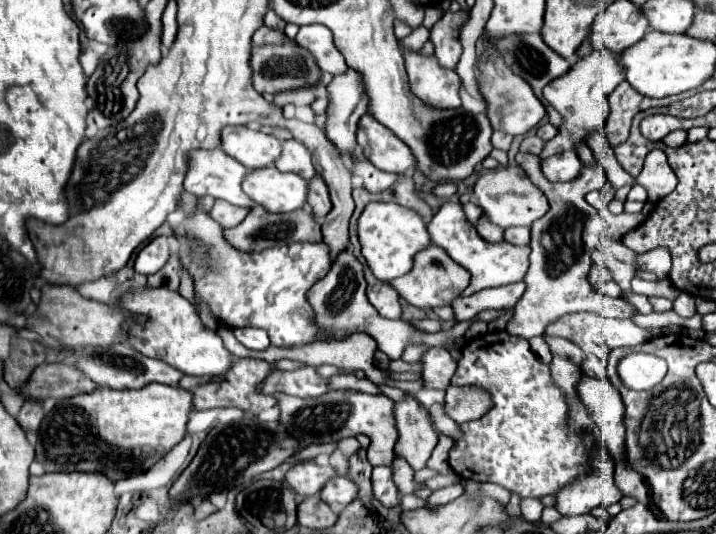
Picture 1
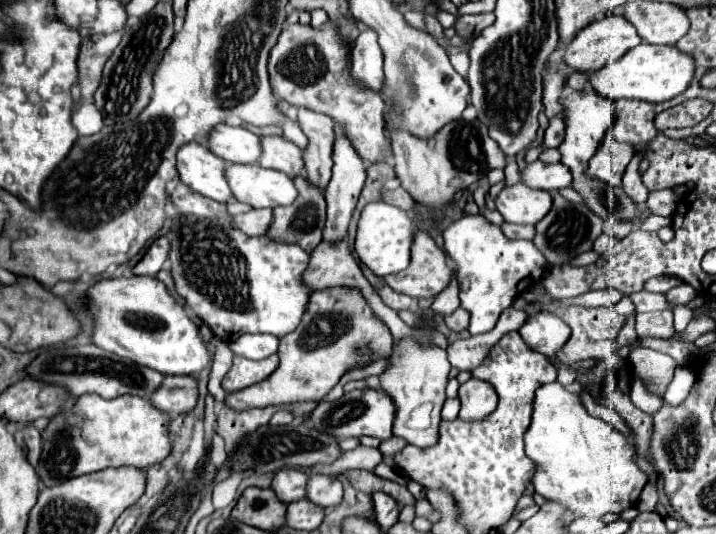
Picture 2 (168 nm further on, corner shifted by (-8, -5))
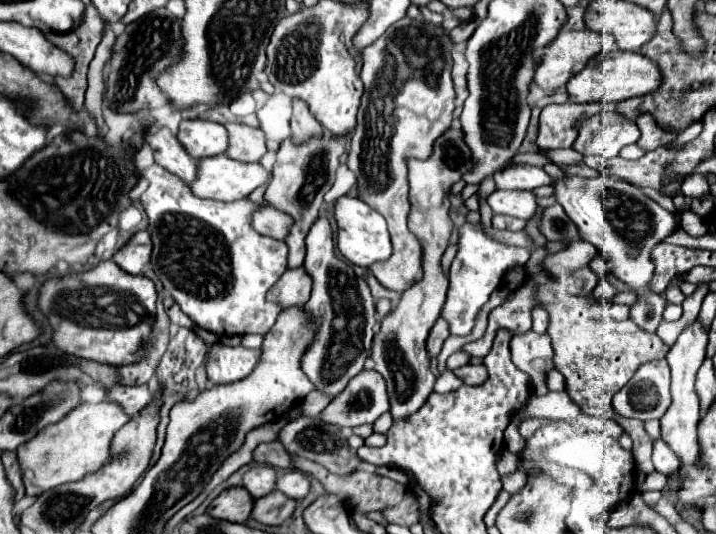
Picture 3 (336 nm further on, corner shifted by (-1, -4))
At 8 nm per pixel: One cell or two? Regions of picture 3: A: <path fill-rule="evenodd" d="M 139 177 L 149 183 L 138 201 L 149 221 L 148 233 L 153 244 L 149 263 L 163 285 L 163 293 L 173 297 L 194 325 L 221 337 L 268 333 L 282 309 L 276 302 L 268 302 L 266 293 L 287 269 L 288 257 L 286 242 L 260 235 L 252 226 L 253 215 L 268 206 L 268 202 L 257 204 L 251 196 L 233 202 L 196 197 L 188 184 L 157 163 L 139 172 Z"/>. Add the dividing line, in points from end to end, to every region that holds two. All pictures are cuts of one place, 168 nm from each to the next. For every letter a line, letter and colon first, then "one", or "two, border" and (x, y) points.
A: one

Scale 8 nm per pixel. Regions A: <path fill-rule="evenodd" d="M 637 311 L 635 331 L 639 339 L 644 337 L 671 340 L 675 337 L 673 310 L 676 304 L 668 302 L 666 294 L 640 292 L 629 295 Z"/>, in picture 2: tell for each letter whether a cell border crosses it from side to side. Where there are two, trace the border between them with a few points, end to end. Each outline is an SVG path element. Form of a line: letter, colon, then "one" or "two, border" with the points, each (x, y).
A: two, border (672, 311), (663, 309), (637, 313)

